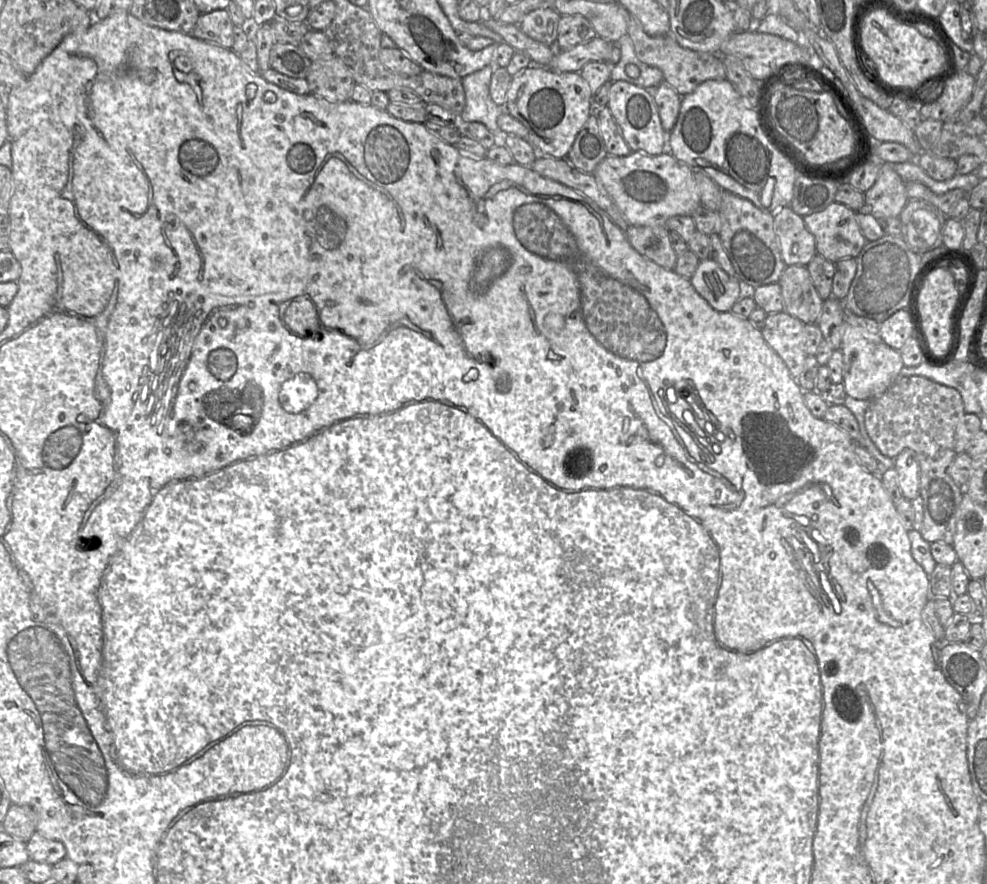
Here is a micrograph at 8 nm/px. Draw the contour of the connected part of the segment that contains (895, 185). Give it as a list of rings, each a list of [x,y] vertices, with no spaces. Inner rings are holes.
[[[881,163],[876,181],[864,193],[866,208],[879,219],[896,218],[908,200],[905,182],[890,163]]]

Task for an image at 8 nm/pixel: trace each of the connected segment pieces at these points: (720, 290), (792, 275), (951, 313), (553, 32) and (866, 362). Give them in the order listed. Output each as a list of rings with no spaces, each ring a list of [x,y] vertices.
[[[710,258],[699,262],[690,283],[718,312],[731,311],[733,305],[742,298],[740,281],[729,276]]]
[[[787,266],[778,284],[784,311],[804,324],[817,324],[824,300],[819,296],[806,266]]]
[[[939,267],[926,277],[917,304],[923,331],[934,354],[942,355],[950,351],[954,342],[954,318],[962,298],[963,291],[956,288],[956,282],[947,269]]]
[[[550,8],[537,9],[524,16],[518,26],[527,36],[548,46],[555,46],[561,16]]]
[[[844,321],[840,350],[843,355],[843,385],[847,396],[858,400],[872,400],[884,393],[899,377],[904,367],[900,352],[886,345],[878,335],[870,335],[863,329]]]

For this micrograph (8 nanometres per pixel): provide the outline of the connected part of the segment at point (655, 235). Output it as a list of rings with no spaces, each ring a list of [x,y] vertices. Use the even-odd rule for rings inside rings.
[[[632,226],[624,230],[631,246],[644,257],[667,270],[673,270],[678,255],[675,253],[670,230],[665,226]]]

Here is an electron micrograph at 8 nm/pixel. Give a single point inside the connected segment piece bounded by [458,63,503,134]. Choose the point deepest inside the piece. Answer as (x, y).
(479, 107)

